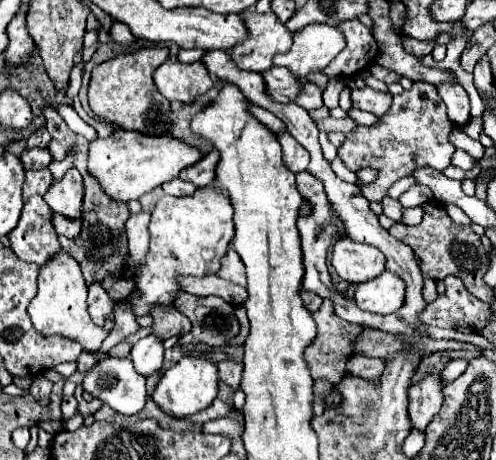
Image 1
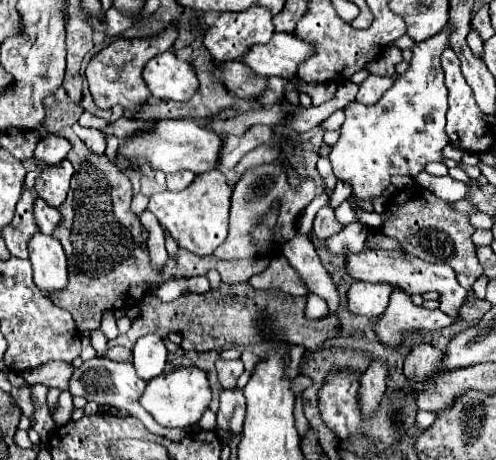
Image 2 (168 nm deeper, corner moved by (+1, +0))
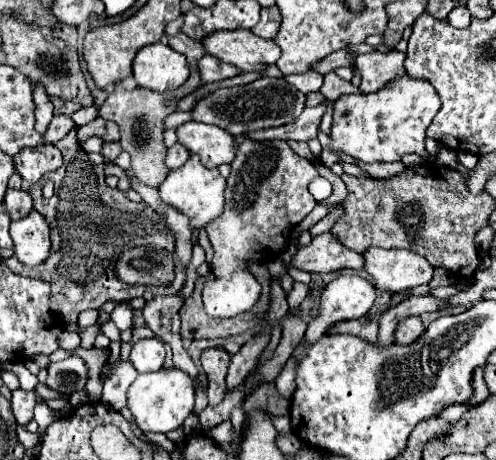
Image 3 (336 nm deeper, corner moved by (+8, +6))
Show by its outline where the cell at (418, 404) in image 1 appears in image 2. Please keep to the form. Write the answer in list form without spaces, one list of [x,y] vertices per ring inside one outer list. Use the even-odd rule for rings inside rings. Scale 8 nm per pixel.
[[[415,344],[411,346],[411,352],[405,358],[403,372],[413,384],[425,386],[427,380],[435,374],[439,358],[443,358],[443,352],[433,344]]]

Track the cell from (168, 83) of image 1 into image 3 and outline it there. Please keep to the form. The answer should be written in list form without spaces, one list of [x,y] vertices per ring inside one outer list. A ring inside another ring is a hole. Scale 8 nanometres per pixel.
[[[162,42],[138,50],[132,70],[140,88],[156,92],[176,90],[190,76],[186,58]]]

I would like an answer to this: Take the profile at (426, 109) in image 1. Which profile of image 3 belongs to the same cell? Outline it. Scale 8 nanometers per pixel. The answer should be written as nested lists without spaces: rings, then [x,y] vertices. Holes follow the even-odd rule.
[[[404,74],[392,80],[388,86],[374,94],[344,94],[334,104],[334,124],[330,128],[330,150],[322,150],[322,162],[332,168],[334,164],[344,164],[342,154],[352,156],[362,162],[398,162],[406,154],[420,154],[426,156],[424,140],[426,128],[430,126],[432,118],[440,110],[438,92],[428,84],[428,80],[414,80],[412,76]]]

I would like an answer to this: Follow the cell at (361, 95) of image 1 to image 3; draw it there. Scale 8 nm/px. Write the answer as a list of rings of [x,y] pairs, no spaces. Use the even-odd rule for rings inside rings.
[[[390,50],[386,54],[382,52],[372,52],[372,54],[362,54],[356,60],[356,68],[362,76],[360,92],[376,92],[384,88],[390,80],[398,78],[404,74],[404,54]]]

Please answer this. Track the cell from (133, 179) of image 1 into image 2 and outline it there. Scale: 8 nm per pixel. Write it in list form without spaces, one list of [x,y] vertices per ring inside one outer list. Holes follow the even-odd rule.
[[[169,118],[169,120],[161,120],[153,130],[141,132],[141,134],[129,138],[125,144],[121,144],[117,168],[119,170],[137,168],[137,164],[131,162],[129,158],[147,156],[153,170],[159,168],[165,174],[173,174],[179,170],[191,170],[195,174],[201,174],[201,172],[209,172],[209,170],[217,168],[221,148],[223,148],[223,140],[215,132],[197,126],[189,118]],[[123,154],[127,154],[127,156],[123,156]]]

